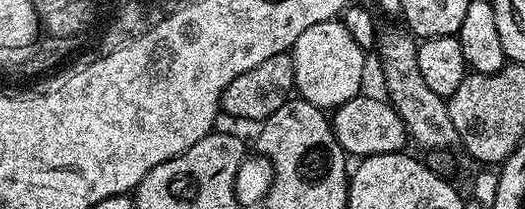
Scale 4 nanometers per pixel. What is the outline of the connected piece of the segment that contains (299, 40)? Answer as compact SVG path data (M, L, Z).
M331 20L314 21L301 27L285 50L294 96L320 111L346 105L352 97L360 96L359 88L363 85L364 54L353 47L353 39L345 35L342 24Z

